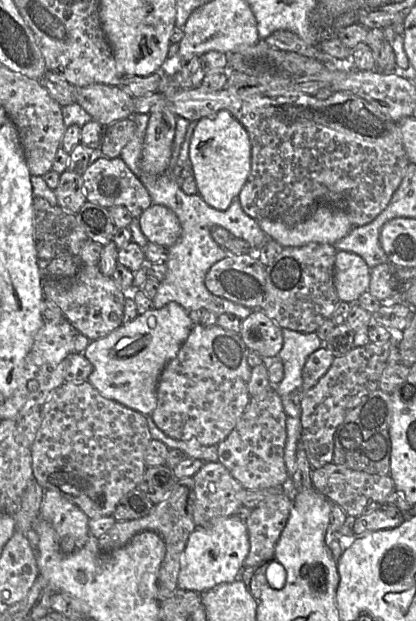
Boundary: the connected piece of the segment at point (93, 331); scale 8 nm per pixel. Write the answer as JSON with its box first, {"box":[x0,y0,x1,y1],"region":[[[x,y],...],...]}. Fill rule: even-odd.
{"box":[43,264,125,341],"region":[[[82,264],[74,277],[60,281],[45,277],[43,292],[46,299],[53,301],[78,333],[90,341],[105,337],[123,324],[125,293],[112,277],[104,276],[98,265]]]}

